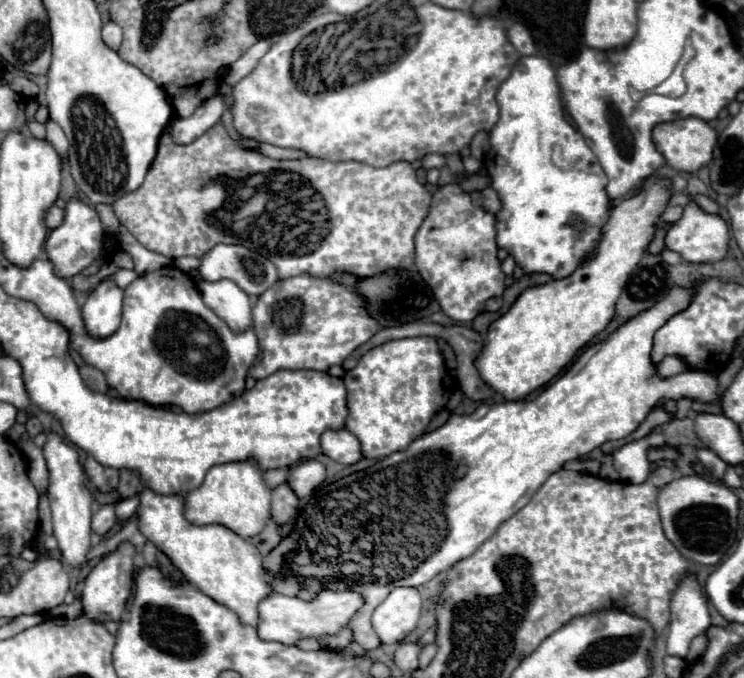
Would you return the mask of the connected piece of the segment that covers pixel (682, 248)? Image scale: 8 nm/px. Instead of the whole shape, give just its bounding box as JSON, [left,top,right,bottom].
[666,200,728,262]

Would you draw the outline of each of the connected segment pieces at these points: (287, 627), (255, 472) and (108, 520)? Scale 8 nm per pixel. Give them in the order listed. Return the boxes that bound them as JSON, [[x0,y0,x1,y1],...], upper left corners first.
[[258,590,364,644],[184,460,270,538],[92,504,114,536]]

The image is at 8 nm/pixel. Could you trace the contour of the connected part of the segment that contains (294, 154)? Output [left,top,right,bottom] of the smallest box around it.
[260,144,308,160]

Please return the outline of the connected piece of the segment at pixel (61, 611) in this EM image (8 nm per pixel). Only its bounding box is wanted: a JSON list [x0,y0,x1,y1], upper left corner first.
[50,598,82,618]

